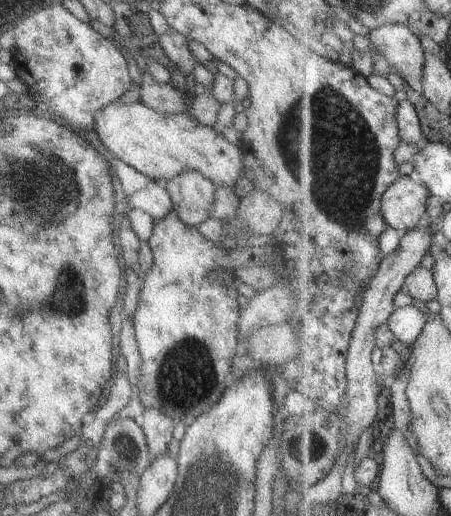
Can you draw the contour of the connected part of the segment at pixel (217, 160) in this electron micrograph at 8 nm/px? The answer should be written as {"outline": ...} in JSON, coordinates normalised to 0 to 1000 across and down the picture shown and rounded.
{"outline":[[[308,194],[288,202],[253,196],[211,221],[204,246],[231,287],[266,314],[344,351],[384,347],[406,331],[430,331],[479,360],[528,357],[543,333],[543,302],[466,246],[446,242],[419,219],[353,219]]]}

